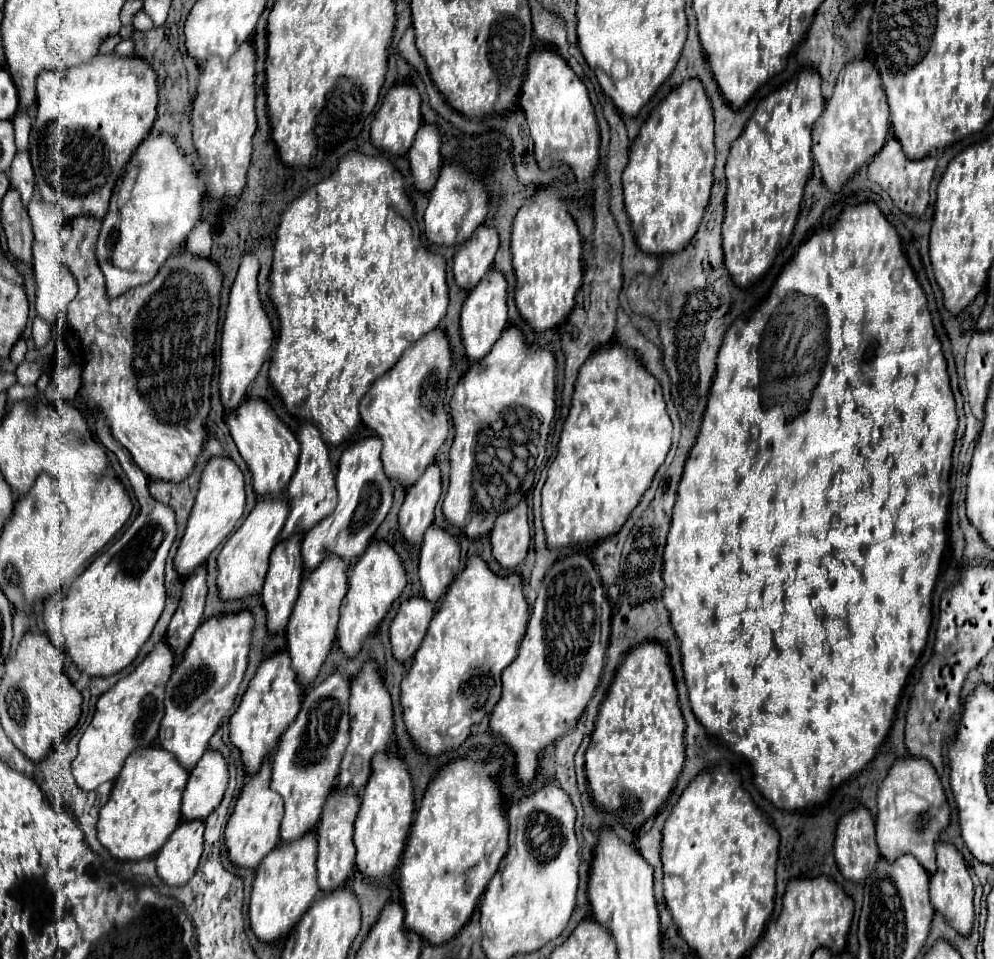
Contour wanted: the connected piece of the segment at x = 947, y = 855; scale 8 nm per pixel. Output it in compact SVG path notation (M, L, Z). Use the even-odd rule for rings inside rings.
M937 842L935 844L935 854L937 854L937 870L935 870L935 874L929 876L931 904L961 934L969 934L971 932L971 926L973 926L973 882L969 878L967 864L965 864L963 856L957 852L957 848L953 844Z

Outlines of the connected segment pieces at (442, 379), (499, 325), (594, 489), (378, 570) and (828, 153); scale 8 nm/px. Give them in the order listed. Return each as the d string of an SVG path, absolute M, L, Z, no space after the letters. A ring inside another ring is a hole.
M435 328L415 342L415 346L411 346L387 374L379 376L361 400L359 412L363 422L383 440L381 460L385 472L405 488L411 486L435 460L439 446L449 434L449 416L445 412L449 368L451 340L441 328Z
M491 268L481 278L479 286L475 286L475 290L469 292L461 310L461 336L469 360L477 362L485 358L499 340L505 326L507 326L507 280L503 274L499 274L499 270Z
M619 342L601 346L587 358L579 370L569 416L563 424L557 456L549 466L543 496L543 528L549 548L563 548L569 544L597 544L615 534L631 510L649 488L655 472L663 464L671 448L671 420L665 410L665 400L659 382L635 354L627 354Z
M371 542L371 546L367 546L367 550L363 552L363 558L359 558L353 570L349 570L349 592L341 606L337 644L347 656L355 656L363 640L377 630L391 604L401 596L405 584L405 568L399 554L387 542Z
M863 58L843 66L833 86L833 96L813 128L813 158L825 186L831 192L839 192L841 186L883 148L889 128L889 104L873 60Z

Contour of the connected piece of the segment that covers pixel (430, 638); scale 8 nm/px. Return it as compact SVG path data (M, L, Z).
M475 554L473 558L469 558L469 560L467 560L467 566L463 568L463 572L457 574L455 582L451 582L451 590L447 590L447 598L443 598L443 602L439 604L439 608L437 608L437 612L435 612L435 616L433 616L429 628L427 628L427 634L425 634L425 638L423 638L419 650L417 650L415 656L413 656L413 664L411 664L409 672L407 672L405 678L401 680L401 708L403 708L403 716L405 716L405 726L407 726L409 736L413 738L413 742L419 746L419 750L421 750L423 754L427 754L427 756L437 756L437 754L441 754L441 752L445 752L445 750L459 748L459 746L465 742L465 738L471 734L471 728L477 724L477 720L483 720L483 716L487 716L487 714L493 710L493 706L495 706L497 700L501 698L501 674L503 674L503 670L515 660L515 656L517 656L517 646L519 646L519 642L523 640L527 622L529 622L529 604L527 604L527 596L525 596L525 592L523 592L523 578L521 578L521 574L513 574L513 576L501 578L501 576L493 574L493 572L489 570L487 562L481 560L477 554Z

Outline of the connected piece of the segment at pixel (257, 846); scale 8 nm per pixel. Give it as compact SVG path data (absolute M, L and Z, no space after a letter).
M269 758L261 764L261 768L249 776L245 782L235 810L229 816L225 828L225 846L229 850L229 860L243 868L257 868L259 862L279 844L279 822L283 818L283 800L279 794L271 790L271 762Z

